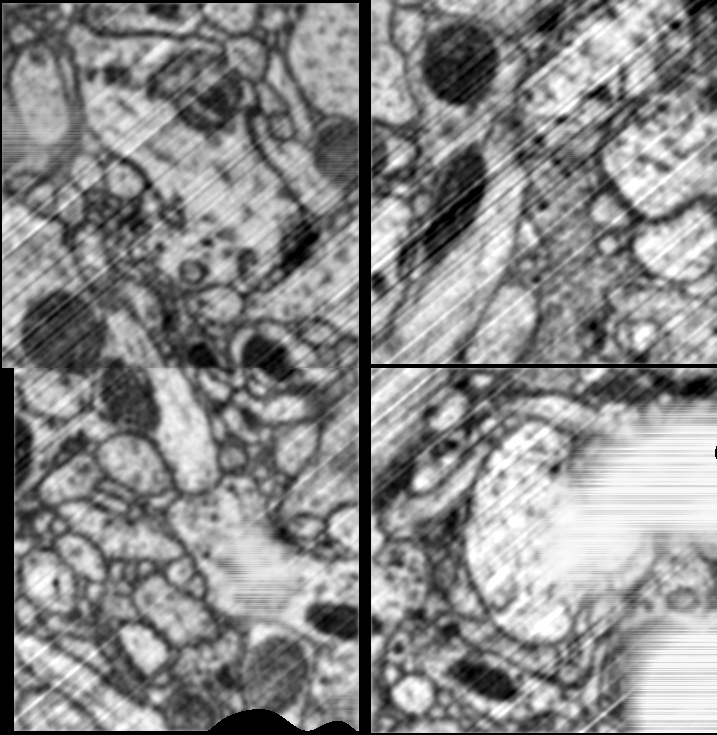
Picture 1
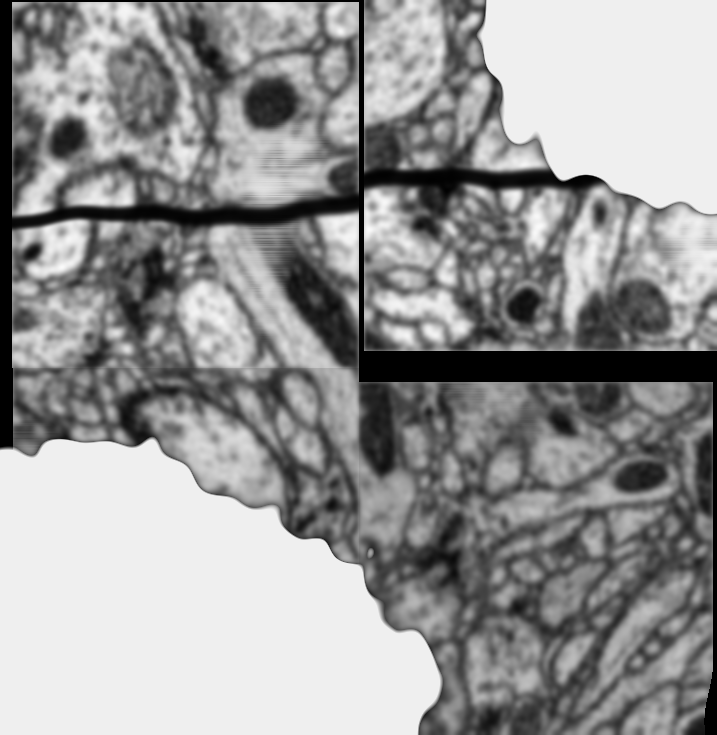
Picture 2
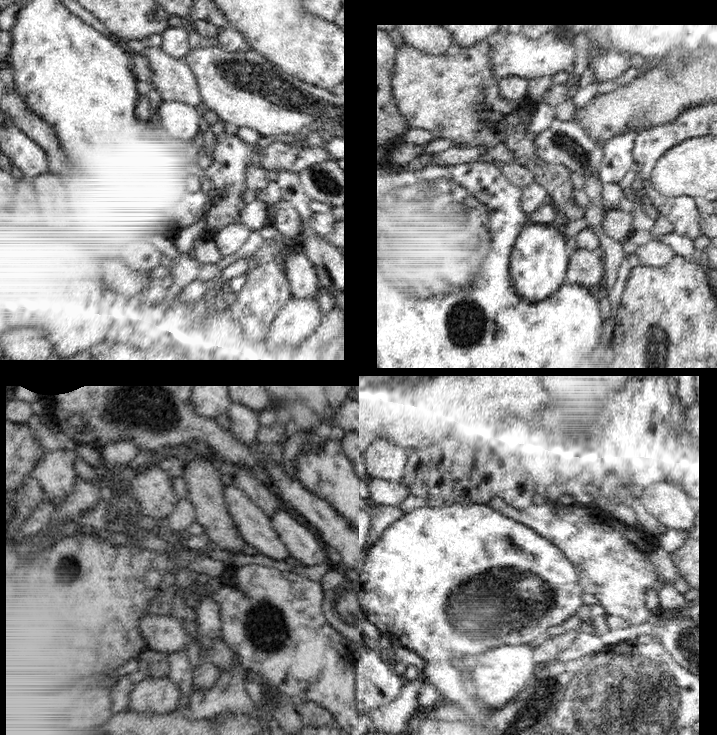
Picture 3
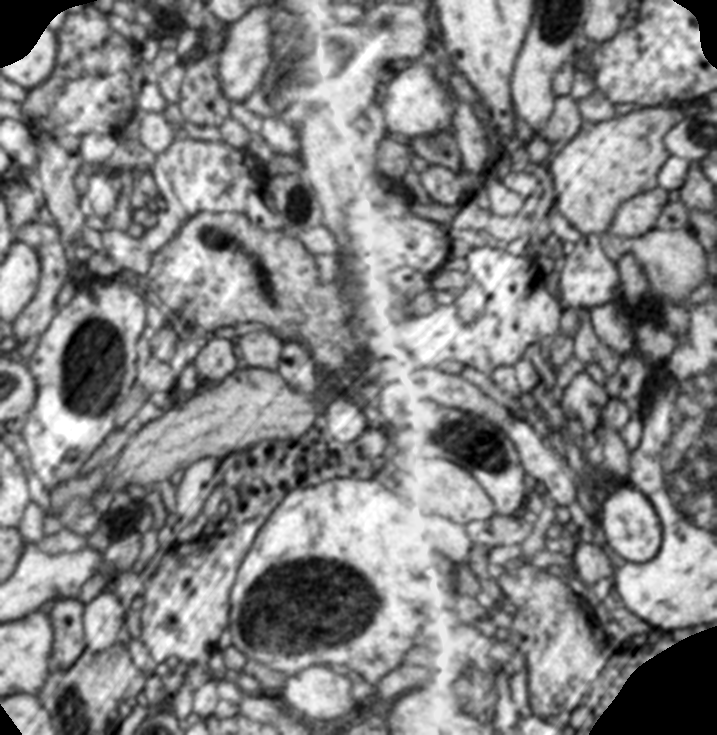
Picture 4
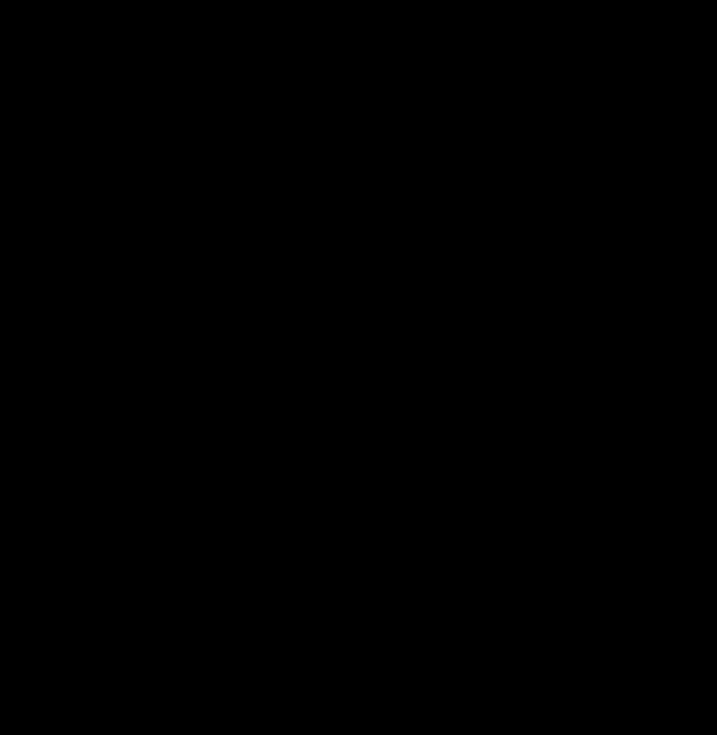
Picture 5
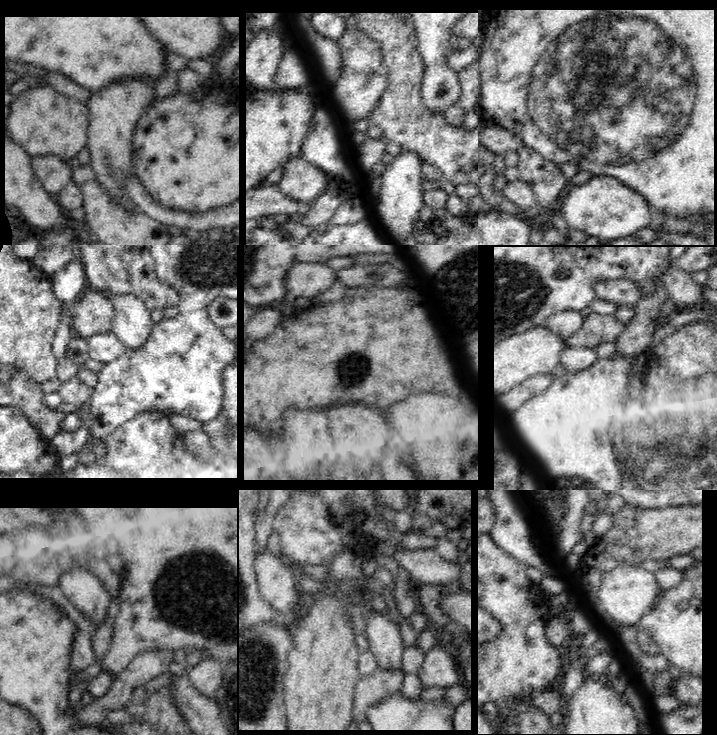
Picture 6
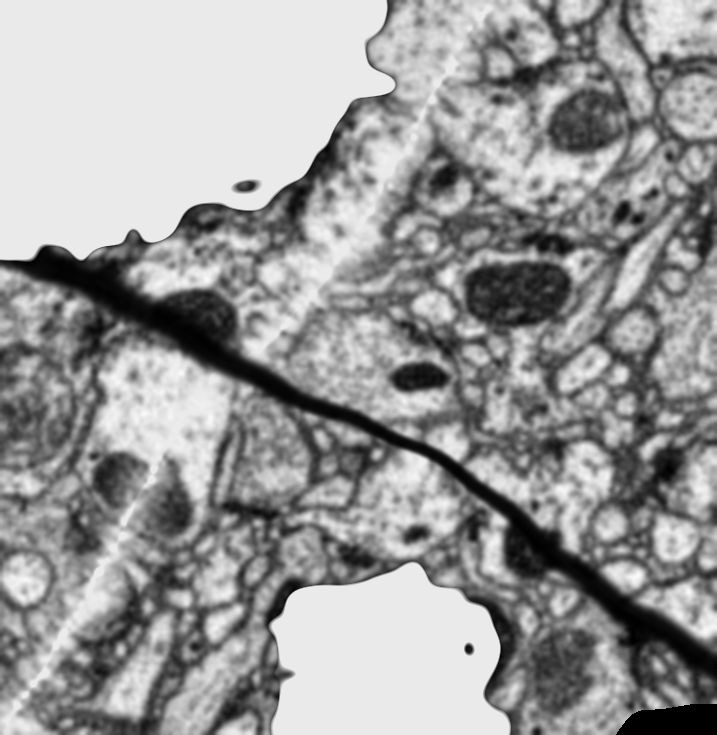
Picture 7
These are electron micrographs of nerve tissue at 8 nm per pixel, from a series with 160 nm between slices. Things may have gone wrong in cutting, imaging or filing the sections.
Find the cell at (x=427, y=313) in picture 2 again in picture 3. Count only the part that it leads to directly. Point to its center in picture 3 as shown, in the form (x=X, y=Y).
(x=297, y=318)

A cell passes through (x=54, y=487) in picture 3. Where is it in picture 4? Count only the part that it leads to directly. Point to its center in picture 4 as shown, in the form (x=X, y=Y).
(x=155, y=130)

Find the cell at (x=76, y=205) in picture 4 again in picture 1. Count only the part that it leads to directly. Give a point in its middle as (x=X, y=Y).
(x=182, y=621)

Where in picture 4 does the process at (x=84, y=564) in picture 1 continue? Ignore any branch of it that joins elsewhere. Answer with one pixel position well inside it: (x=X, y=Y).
(x=43, y=239)

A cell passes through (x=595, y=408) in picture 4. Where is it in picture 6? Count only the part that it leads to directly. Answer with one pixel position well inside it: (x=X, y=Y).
(x=458, y=152)

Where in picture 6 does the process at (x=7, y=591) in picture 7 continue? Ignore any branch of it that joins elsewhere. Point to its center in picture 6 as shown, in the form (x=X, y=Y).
(x=629, y=593)

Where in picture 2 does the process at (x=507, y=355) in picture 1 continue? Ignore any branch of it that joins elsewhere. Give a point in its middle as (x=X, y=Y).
(x=218, y=333)

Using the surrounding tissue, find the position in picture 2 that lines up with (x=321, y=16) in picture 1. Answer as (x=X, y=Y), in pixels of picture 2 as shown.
(x=408, y=8)

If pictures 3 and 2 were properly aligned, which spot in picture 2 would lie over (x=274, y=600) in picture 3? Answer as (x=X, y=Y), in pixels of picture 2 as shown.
(x=519, y=635)

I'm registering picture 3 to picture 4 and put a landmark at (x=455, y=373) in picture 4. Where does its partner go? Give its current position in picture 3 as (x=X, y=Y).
(x=650, y=71)

